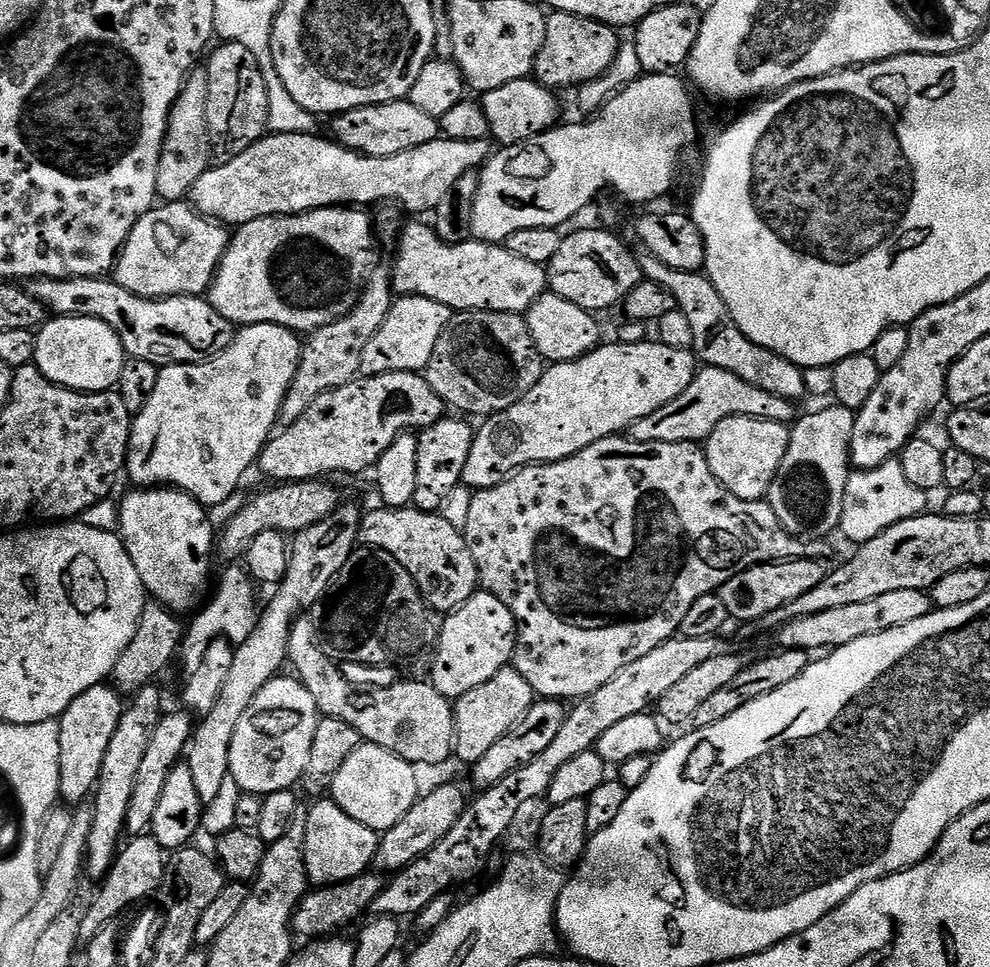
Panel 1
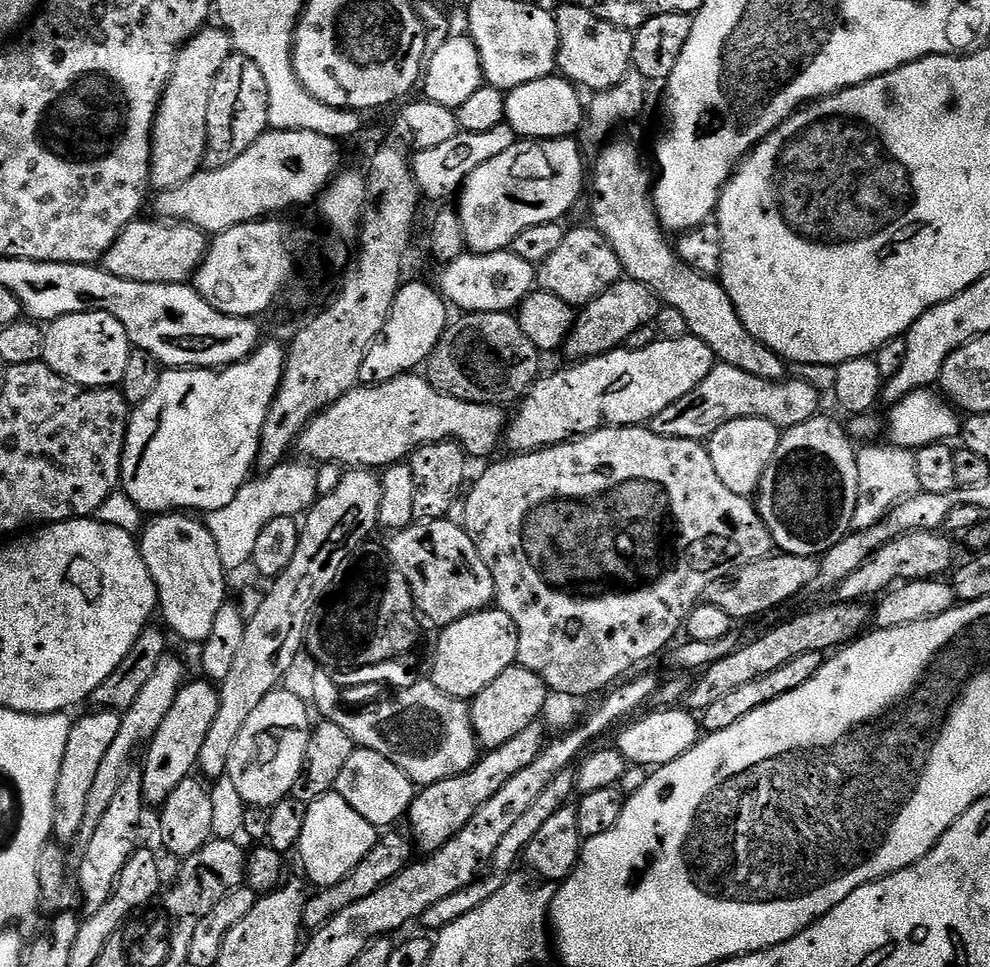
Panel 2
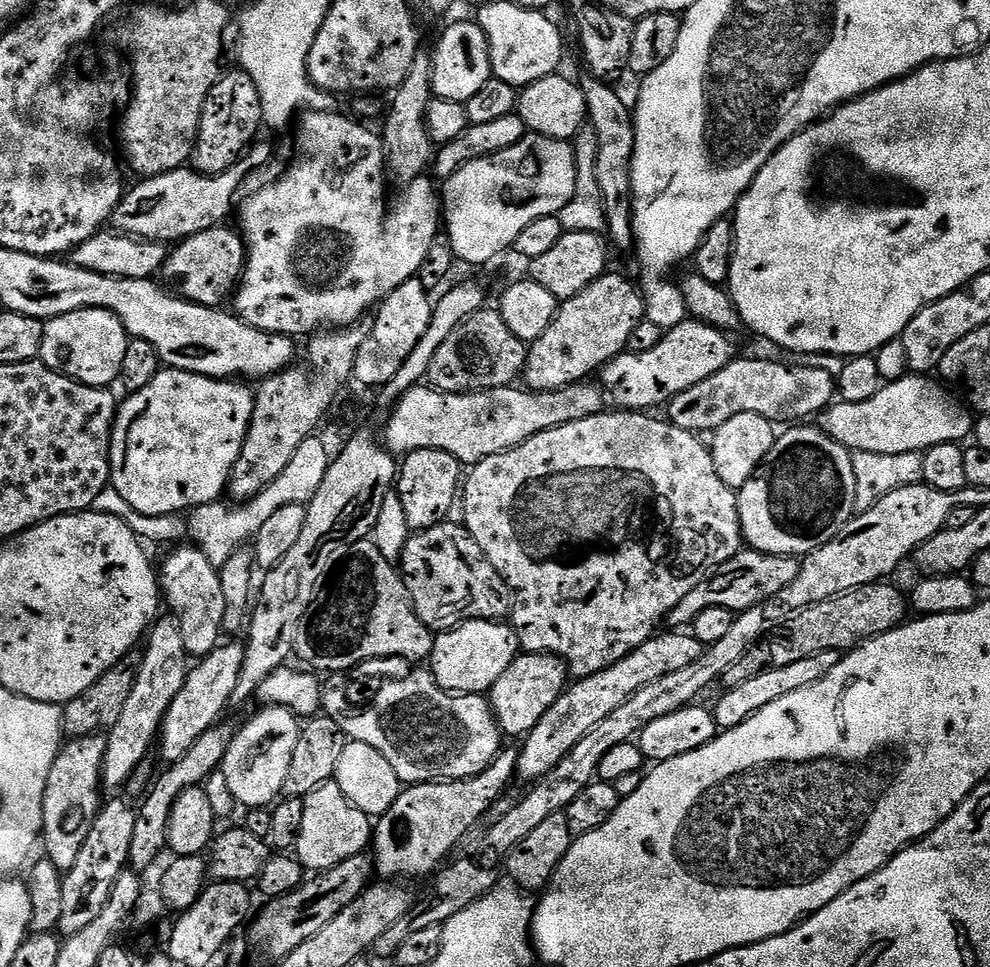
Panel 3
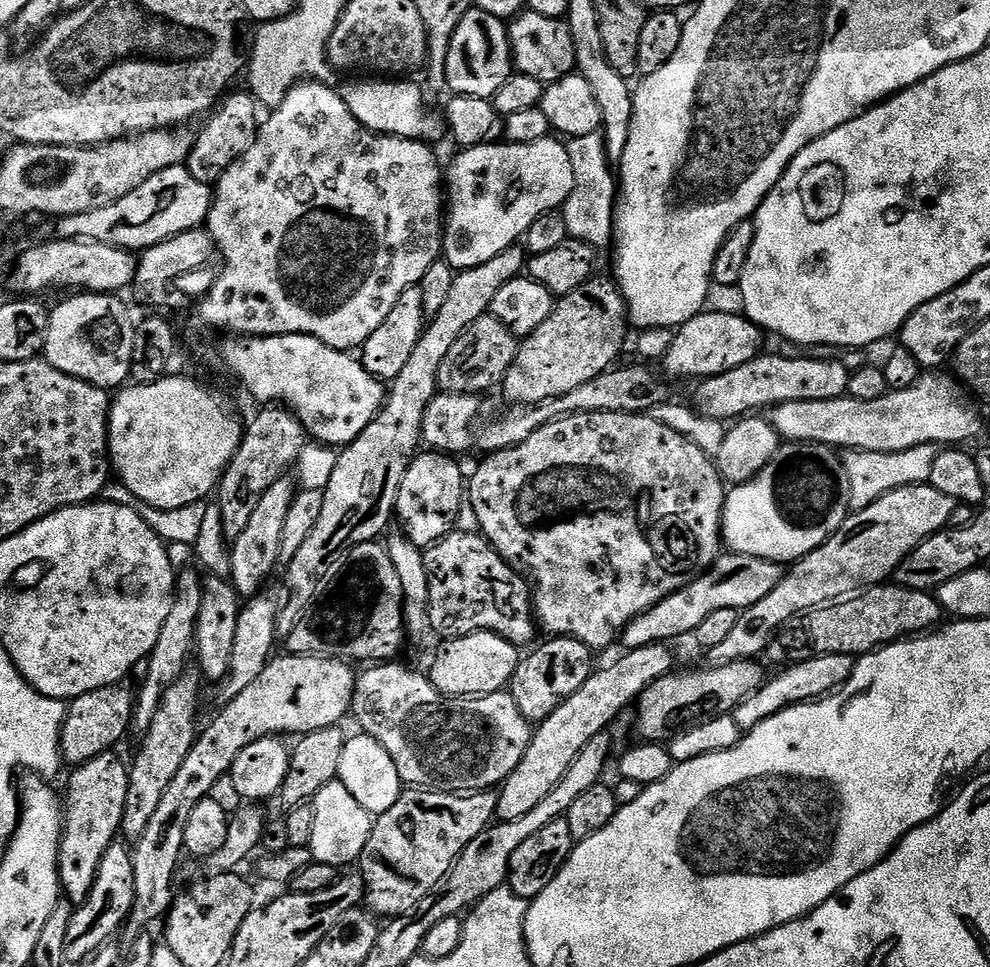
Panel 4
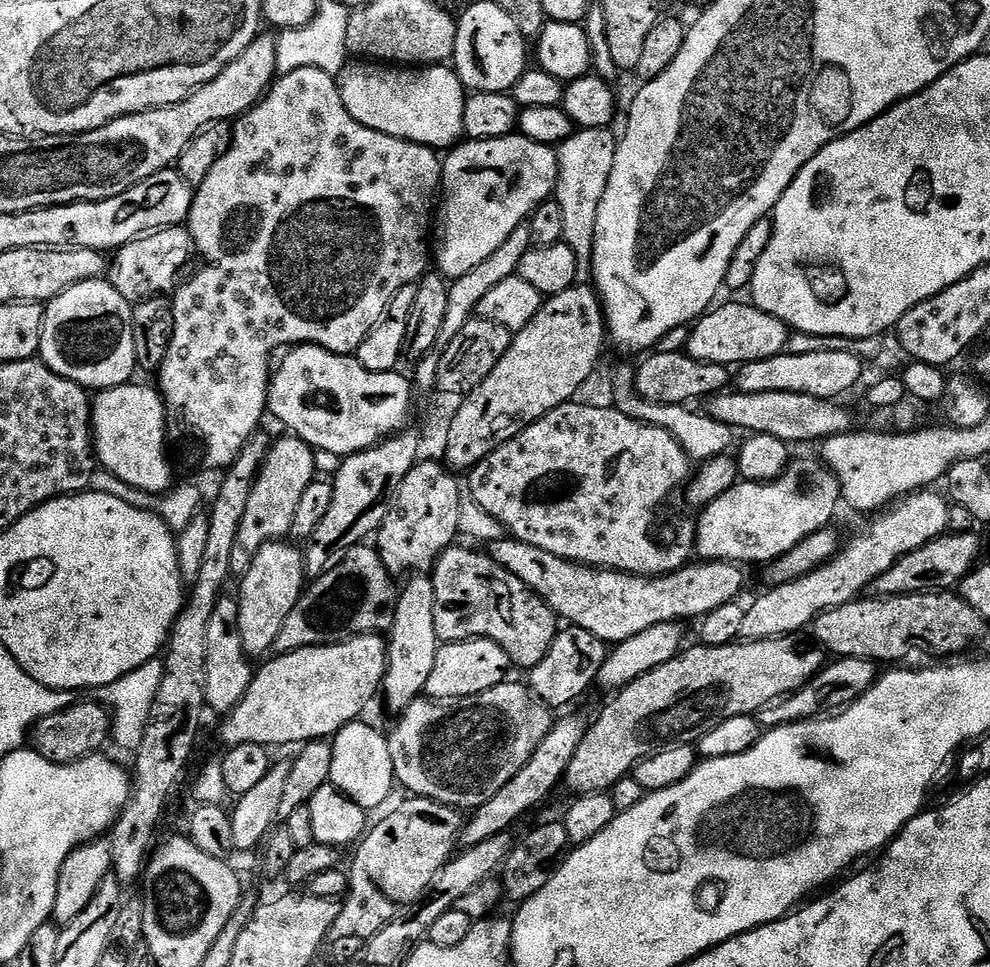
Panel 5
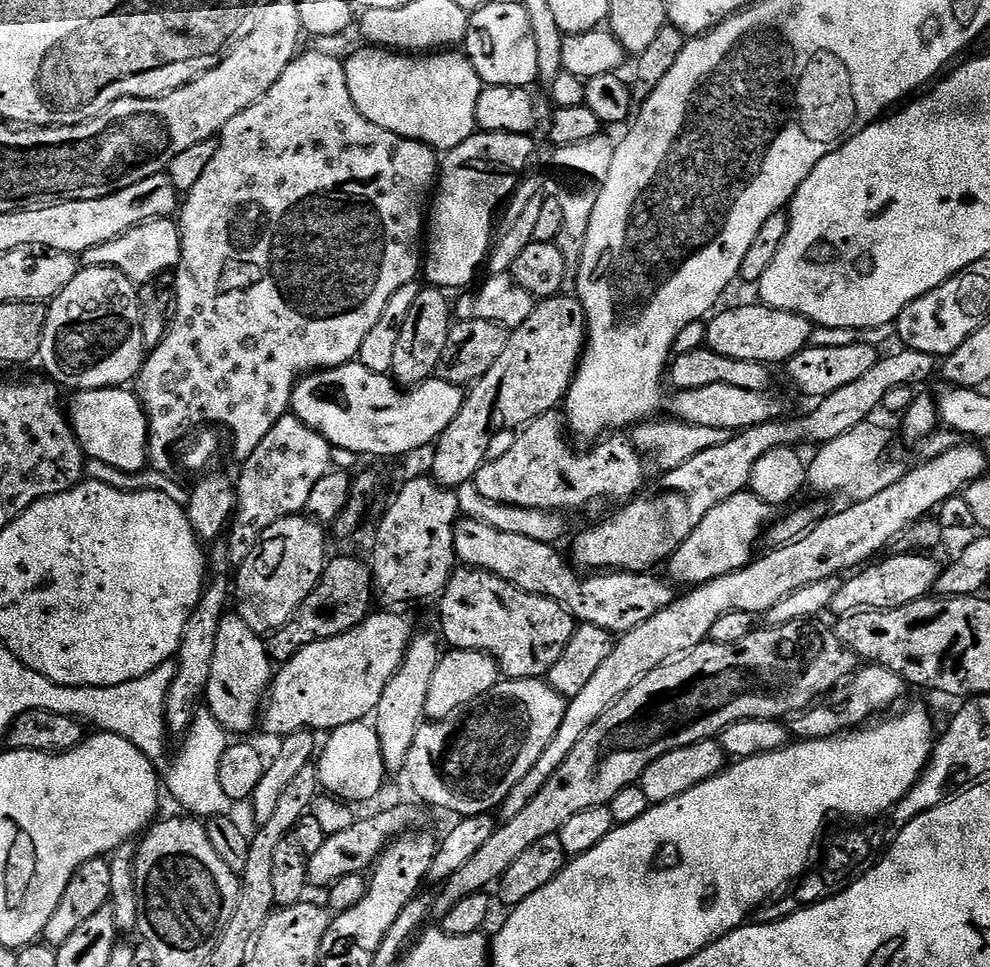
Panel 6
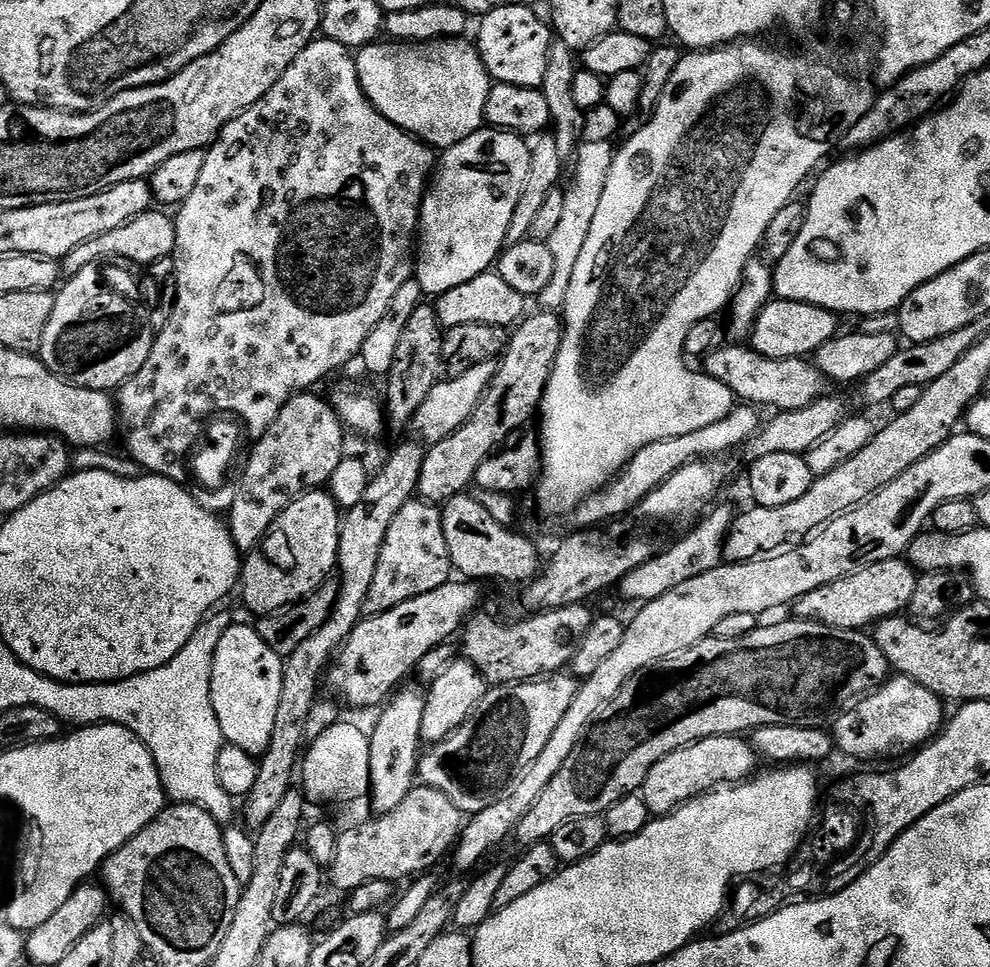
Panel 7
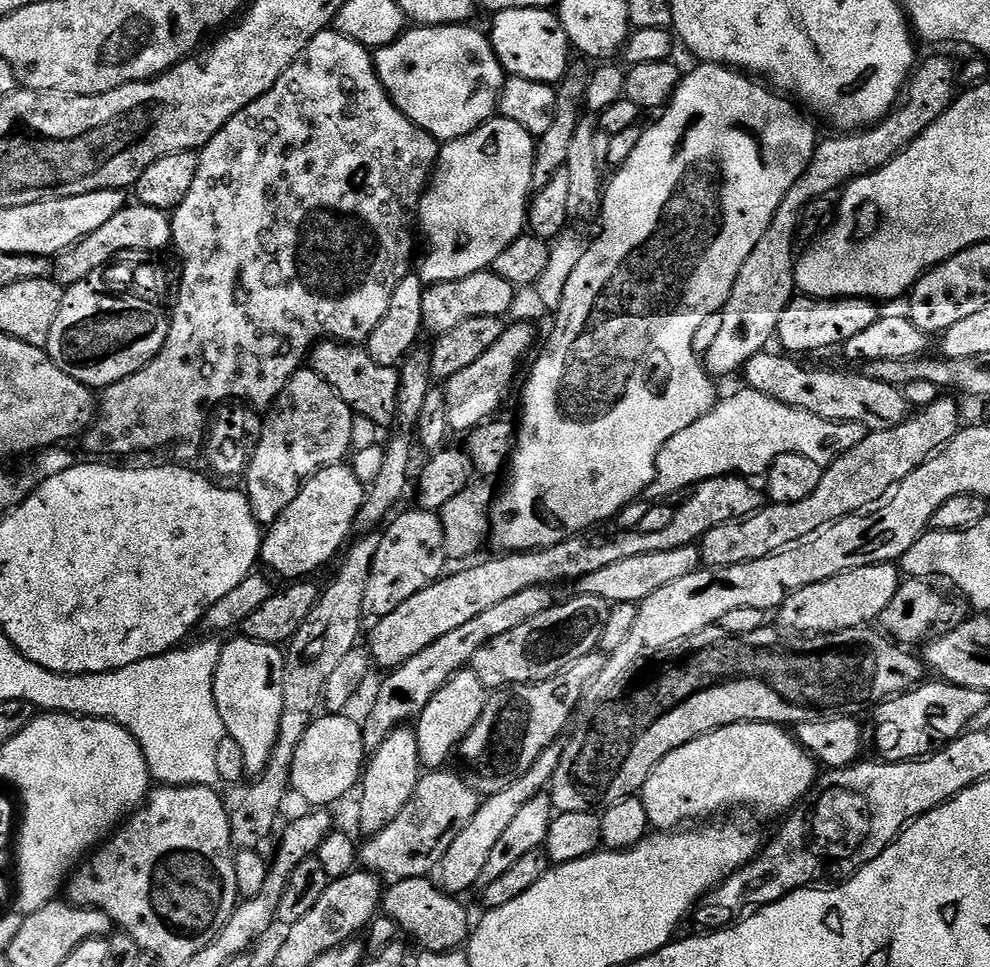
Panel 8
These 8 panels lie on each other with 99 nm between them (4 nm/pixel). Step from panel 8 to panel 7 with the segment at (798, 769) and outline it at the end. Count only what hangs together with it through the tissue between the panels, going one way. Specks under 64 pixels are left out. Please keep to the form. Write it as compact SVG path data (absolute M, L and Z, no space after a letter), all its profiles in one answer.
M743 735L711 736L666 754L666 758L654 762L650 774L646 774L642 795L649 813L656 818L666 816L703 792L711 792L721 784L749 779L757 771L756 756L757 749Z

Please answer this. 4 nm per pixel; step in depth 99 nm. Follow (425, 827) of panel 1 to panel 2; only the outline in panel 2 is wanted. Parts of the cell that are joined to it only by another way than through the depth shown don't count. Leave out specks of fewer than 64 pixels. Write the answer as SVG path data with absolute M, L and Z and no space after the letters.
M396 830L385 831L377 839L376 845L370 850L370 854L366 854L366 858L362 858L362 862L358 862L358 866L354 866L354 870L350 870L350 874L345 880L329 888L313 891L309 895L304 907L305 929L321 928L334 914L338 914L342 910L346 910L346 906L366 898L366 894L374 894L374 890L378 890L383 884L390 882L390 878L394 878L403 868L407 868L409 864L413 863L414 845L411 839L405 833L403 836L400 832L392 831Z

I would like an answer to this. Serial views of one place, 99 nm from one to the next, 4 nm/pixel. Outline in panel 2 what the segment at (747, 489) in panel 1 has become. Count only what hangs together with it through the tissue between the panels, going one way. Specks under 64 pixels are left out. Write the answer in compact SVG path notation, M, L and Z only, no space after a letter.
M738 418L734 422L726 422L706 441L710 454L710 462L714 462L714 471L723 484L734 490L734 494L751 497L759 489L760 479L770 466L770 458L774 458L774 450L778 450L781 429L775 428L762 418Z

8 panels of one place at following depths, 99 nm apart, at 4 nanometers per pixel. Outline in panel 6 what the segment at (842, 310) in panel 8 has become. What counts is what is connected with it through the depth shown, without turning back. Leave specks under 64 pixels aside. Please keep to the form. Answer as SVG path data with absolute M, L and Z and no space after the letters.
M763 302L755 303L744 304L741 308L728 308L725 312L717 311L706 324L706 346L718 354L726 354L726 358L738 358L769 366L783 365L790 358L797 356L803 348L809 347L814 331L811 320L786 310L769 308Z

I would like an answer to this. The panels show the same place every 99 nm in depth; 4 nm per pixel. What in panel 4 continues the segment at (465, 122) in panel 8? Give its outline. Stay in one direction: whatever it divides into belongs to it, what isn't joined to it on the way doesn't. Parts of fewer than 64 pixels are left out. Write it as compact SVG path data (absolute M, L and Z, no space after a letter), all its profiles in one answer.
M352 78L349 84L339 85L338 91L342 102L358 118L363 128L372 132L382 132L386 136L403 136L405 140L433 142L432 140L445 139L446 125L439 115L428 112L424 105L424 96L416 84L407 84L406 81L396 78Z

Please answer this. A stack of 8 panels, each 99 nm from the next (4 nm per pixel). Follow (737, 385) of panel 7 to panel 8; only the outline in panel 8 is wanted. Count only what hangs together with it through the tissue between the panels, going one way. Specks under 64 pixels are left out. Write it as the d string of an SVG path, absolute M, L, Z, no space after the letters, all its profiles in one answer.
M772 350L759 352L750 362L746 362L742 369L744 384L752 388L758 394L766 394L786 406L794 406L806 410L823 420L835 420L837 424L859 426L868 432L881 432L882 430L894 430L903 420L909 419L910 405L906 402L903 391L886 382L878 382L874 378L856 372L831 372L828 368L803 368L799 359L788 354L775 356Z

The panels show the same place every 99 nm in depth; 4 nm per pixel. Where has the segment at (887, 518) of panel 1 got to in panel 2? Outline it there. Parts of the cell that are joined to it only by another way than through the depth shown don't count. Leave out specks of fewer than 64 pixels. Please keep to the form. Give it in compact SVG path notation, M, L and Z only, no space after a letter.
M869 443L869 448L861 447L856 453L858 462L858 502L854 506L854 518L851 531L861 532L887 519L894 509L906 498L917 496L921 490L918 486L918 462L913 449L899 448L897 444Z

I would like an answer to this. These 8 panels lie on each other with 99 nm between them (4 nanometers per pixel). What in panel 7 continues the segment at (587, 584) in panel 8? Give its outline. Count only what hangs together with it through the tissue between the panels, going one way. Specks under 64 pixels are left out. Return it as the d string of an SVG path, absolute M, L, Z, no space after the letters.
M715 508L707 513L709 516L697 528L690 529L665 552L664 549L657 551L655 556L626 574L626 578L618 585L618 590L621 590L626 599L647 602L662 598L662 594L670 594L674 586L682 586L682 582L690 582L690 578L698 578L698 574L706 574L706 570L720 567L724 560L724 543L734 519L734 512L728 508Z

